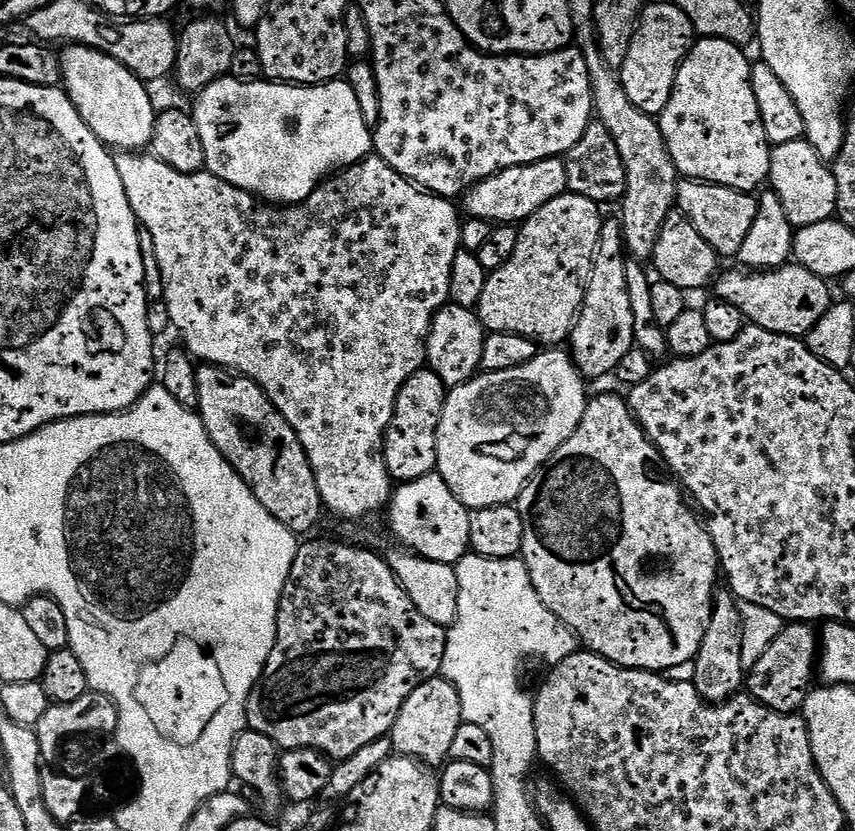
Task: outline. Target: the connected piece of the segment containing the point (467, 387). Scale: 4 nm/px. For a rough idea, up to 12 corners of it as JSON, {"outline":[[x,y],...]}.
{"outline":[[567,351],[451,389],[436,472],[465,508],[519,501],[578,430]]}

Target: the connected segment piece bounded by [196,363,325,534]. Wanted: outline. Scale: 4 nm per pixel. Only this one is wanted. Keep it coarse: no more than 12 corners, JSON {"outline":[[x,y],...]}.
{"outline":[[201,363],[214,446],[291,532],[325,511],[298,434],[248,376]]}

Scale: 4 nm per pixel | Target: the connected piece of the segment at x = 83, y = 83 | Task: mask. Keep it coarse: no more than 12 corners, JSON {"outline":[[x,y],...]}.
{"outline":[[106,52],[59,53],[62,87],[112,150],[152,143],[146,83]]}

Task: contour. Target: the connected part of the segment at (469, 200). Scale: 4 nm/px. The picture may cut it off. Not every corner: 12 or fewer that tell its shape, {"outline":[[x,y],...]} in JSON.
{"outline":[[564,160],[480,180],[463,211],[493,225],[529,220],[568,192]]}

